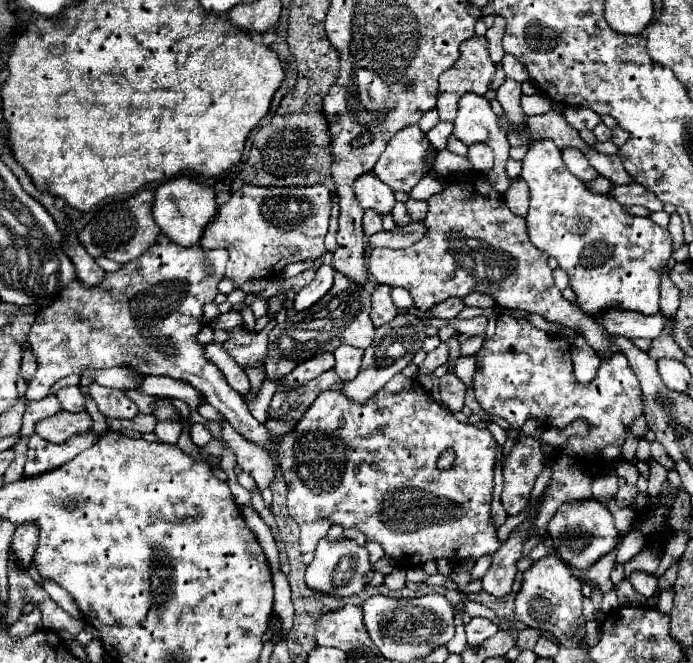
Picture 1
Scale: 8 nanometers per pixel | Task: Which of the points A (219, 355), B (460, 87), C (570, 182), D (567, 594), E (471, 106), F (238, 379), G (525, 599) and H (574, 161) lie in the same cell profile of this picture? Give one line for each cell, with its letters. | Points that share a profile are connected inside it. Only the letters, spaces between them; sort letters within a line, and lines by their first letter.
A F
B
C
D G
E
H

